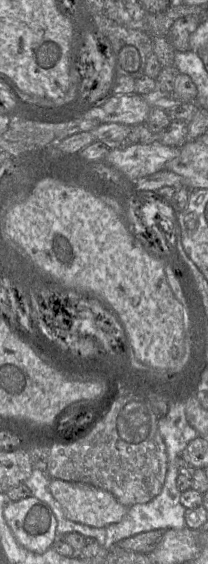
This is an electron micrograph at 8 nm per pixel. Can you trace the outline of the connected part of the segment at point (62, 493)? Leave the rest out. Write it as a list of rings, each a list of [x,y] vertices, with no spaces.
[[[51,479],[49,491],[68,520],[90,527],[106,528],[127,513],[111,493],[85,483]]]

